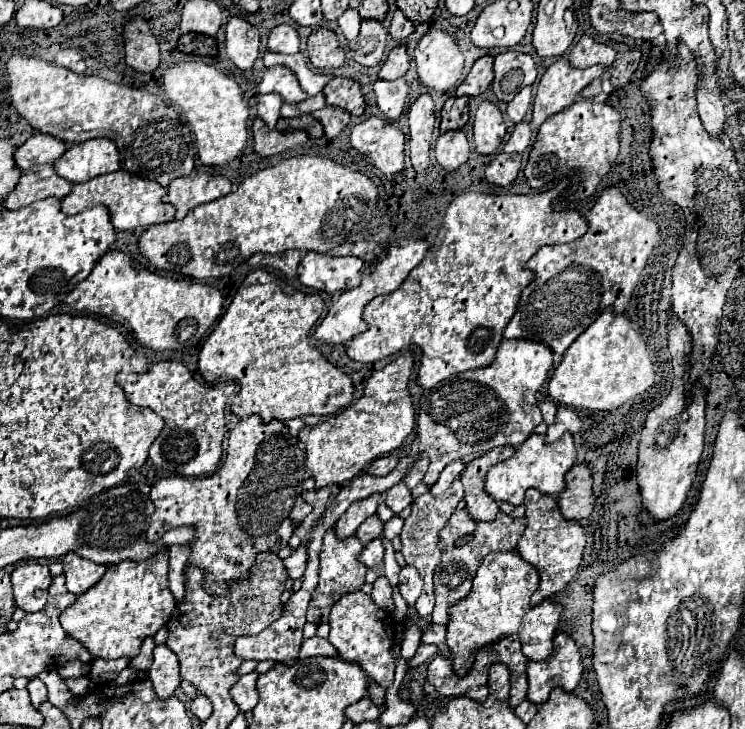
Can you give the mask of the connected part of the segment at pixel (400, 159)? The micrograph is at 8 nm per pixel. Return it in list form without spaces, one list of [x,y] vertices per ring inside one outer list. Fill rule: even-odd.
[[[368,117],[352,127],[352,147],[362,153],[370,165],[380,169],[390,183],[404,169],[404,133],[382,117]]]

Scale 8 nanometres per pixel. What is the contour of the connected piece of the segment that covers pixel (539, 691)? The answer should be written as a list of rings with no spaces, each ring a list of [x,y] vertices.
[[[558,633],[554,637],[552,655],[538,663],[530,661],[526,675],[530,685],[526,699],[530,703],[544,703],[554,687],[560,687],[562,691],[570,693],[582,677],[582,659],[572,637]]]

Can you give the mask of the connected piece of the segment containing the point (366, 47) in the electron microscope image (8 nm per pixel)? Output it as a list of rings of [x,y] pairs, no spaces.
[[[364,19],[360,35],[348,43],[350,55],[356,63],[364,67],[376,67],[378,63],[382,63],[386,41],[388,31],[382,27],[382,23],[374,19]]]

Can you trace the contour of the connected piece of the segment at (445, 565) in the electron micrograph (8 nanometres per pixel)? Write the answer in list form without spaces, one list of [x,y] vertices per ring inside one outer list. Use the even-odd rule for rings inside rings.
[[[466,509],[454,511],[454,515],[448,519],[444,529],[440,531],[440,547],[442,547],[442,561],[436,567],[434,573],[434,595],[436,595],[436,607],[432,613],[432,621],[446,625],[448,623],[448,609],[464,599],[472,589],[472,577],[476,575],[476,569],[480,567],[482,559],[492,551],[512,551],[520,539],[520,535],[526,529],[526,519],[514,519],[504,513],[498,513],[494,521],[474,521],[470,519]]]

